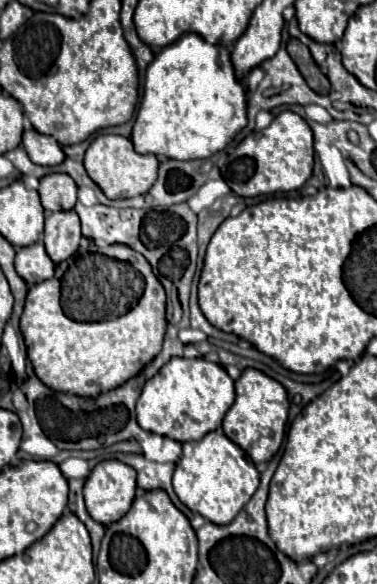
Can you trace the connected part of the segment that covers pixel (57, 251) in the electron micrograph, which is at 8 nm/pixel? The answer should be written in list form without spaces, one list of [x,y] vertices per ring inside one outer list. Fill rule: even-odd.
[[[53,211],[47,213],[43,245],[53,263],[61,263],[71,257],[81,239],[81,221],[77,213],[71,211]]]

